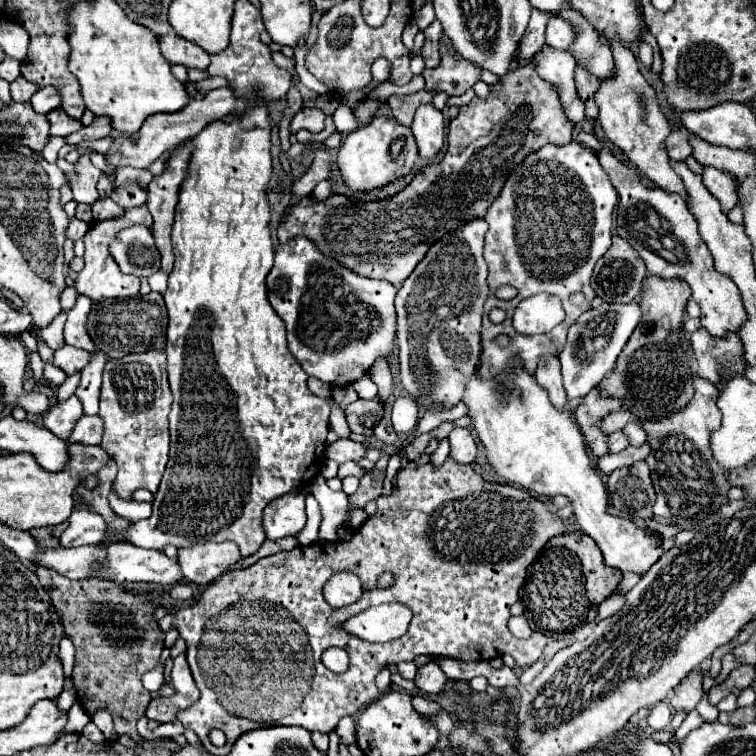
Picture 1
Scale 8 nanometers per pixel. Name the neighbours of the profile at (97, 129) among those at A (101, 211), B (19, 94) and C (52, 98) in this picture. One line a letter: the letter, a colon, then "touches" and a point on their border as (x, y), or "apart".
A: apart
B: apart
C: apart

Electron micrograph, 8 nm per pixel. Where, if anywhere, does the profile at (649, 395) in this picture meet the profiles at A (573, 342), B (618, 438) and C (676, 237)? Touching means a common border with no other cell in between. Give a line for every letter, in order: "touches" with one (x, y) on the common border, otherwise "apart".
A: touches (627, 341)
B: apart
C: touches (672, 278)

